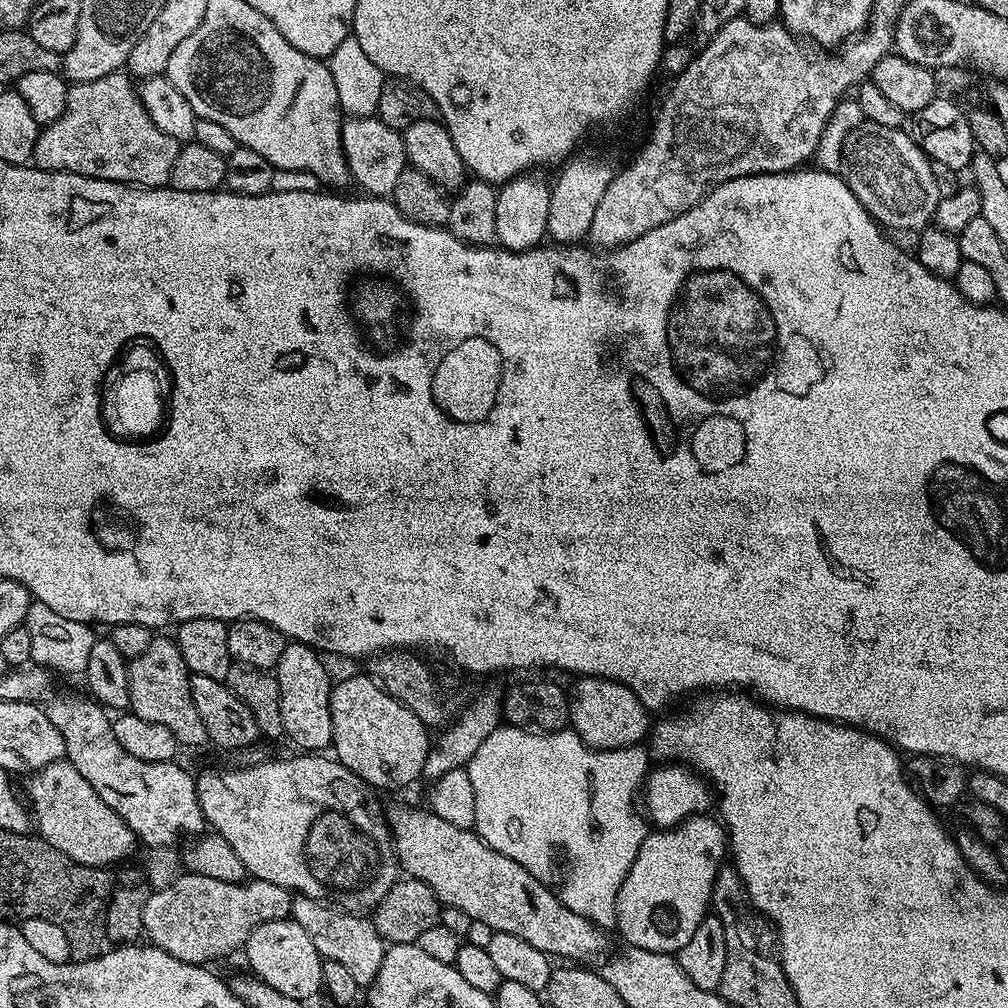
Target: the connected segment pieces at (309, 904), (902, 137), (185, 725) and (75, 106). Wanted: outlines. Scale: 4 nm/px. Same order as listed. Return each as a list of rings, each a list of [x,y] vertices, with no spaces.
[[[299,894],[293,895],[292,898],[291,919],[296,920],[298,926],[306,930],[306,934],[310,934],[310,942],[314,942],[314,946],[320,951],[324,960],[333,960],[339,962],[341,966],[346,966],[354,982],[362,986],[371,985],[372,979],[382,966],[386,951],[386,942],[378,934],[371,919],[360,914],[341,914],[327,903]]]
[[[863,123],[848,132],[844,149],[840,152],[842,175],[850,186],[854,198],[873,216],[877,224],[885,229],[916,228],[923,230],[933,223],[936,207],[940,201],[940,182],[937,169],[928,156],[912,140],[903,127],[891,128],[877,124]]]
[[[164,634],[153,638],[145,652],[128,661],[128,681],[131,715],[166,726],[166,730],[174,734],[177,745],[196,748],[209,743],[206,726],[202,726],[202,718],[198,718],[198,706],[194,706],[194,698],[190,698],[190,673],[186,662],[182,662],[175,639],[168,637],[167,640]]]
[[[118,71],[106,74],[106,78],[94,78],[94,82],[72,84],[62,118],[40,129],[32,155],[35,167],[45,172],[82,174],[137,188],[165,187],[181,141],[162,134],[154,126],[150,114],[146,114],[146,106],[142,106],[139,91],[134,84],[132,88],[131,82],[123,71]]]

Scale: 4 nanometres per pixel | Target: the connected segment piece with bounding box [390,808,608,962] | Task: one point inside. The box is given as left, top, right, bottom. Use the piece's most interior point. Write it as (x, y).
(465, 873)

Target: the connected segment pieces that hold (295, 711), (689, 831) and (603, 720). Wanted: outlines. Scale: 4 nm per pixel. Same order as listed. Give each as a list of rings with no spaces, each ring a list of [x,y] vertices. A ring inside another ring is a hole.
[[[289,642],[286,650],[282,650],[282,658],[278,658],[274,669],[274,675],[278,682],[278,694],[280,695],[280,713],[282,714],[282,726],[284,736],[292,739],[297,744],[297,749],[308,754],[320,754],[332,743],[332,719],[330,718],[330,694],[332,693],[333,677],[328,677],[324,669],[321,653],[311,648],[308,644]]]
[[[694,815],[676,827],[661,827],[645,835],[638,858],[634,858],[634,866],[630,866],[616,899],[615,931],[620,932],[625,945],[675,954],[690,942],[694,930],[698,930],[704,917],[709,915],[713,903],[712,887],[726,860],[726,829],[719,819],[711,820],[709,816]]]
[[[600,676],[581,677],[575,683],[574,690],[571,689],[569,693],[569,725],[571,731],[576,732],[588,748],[608,751],[635,747],[643,741],[641,740],[643,737],[644,739],[647,737],[650,730],[650,723],[648,724],[649,709],[644,707],[644,704],[629,687],[610,679],[602,679]]]

